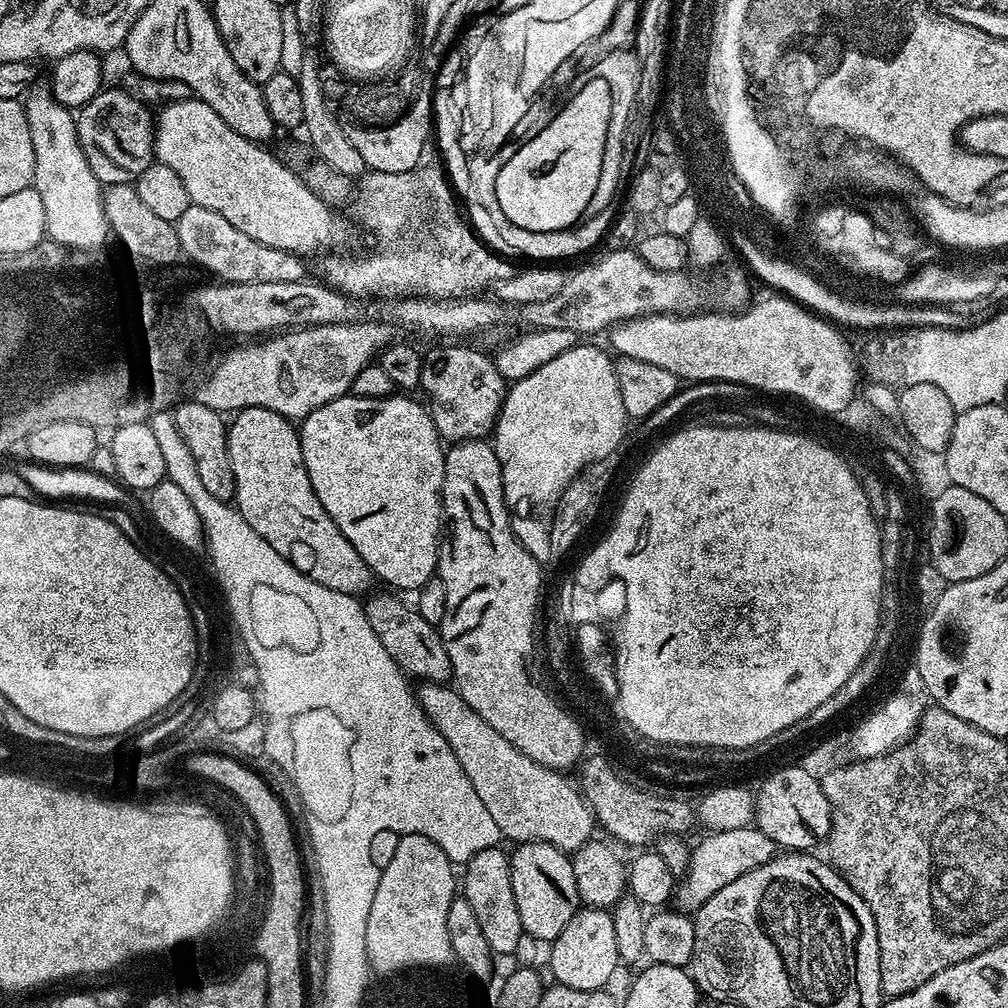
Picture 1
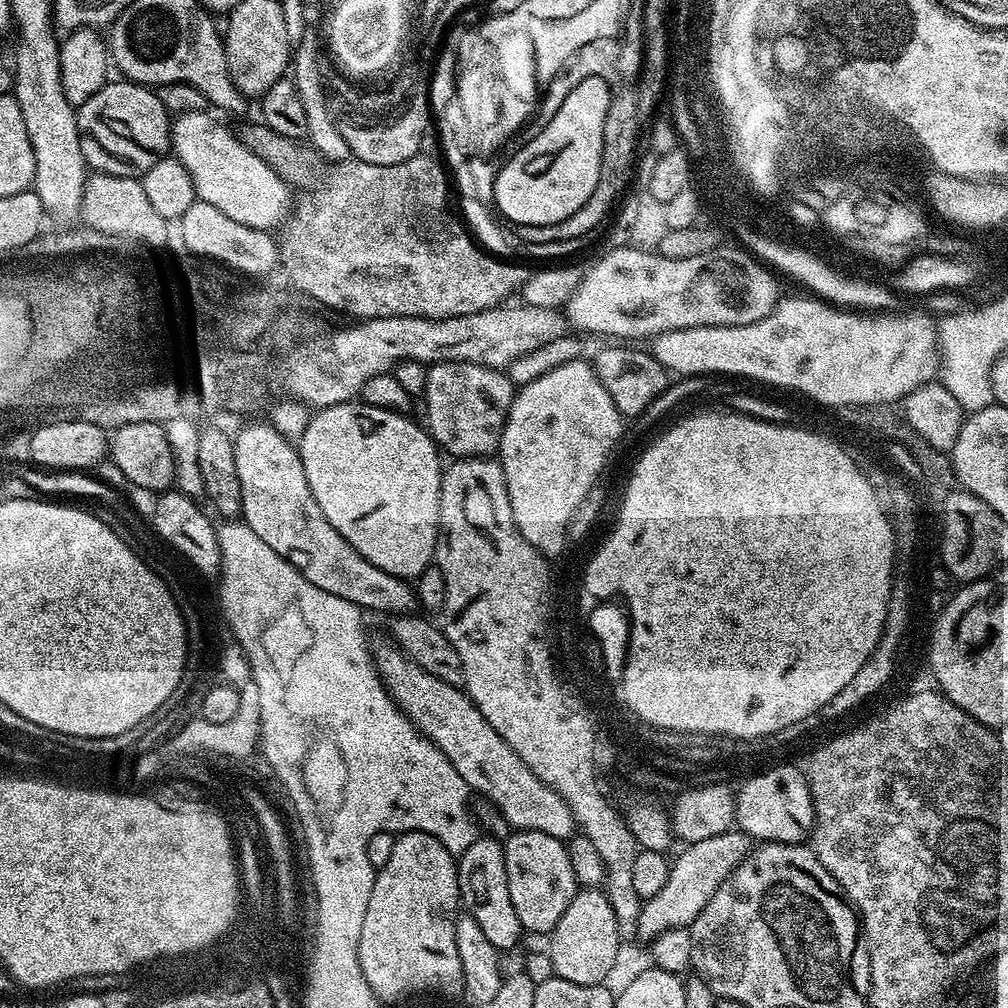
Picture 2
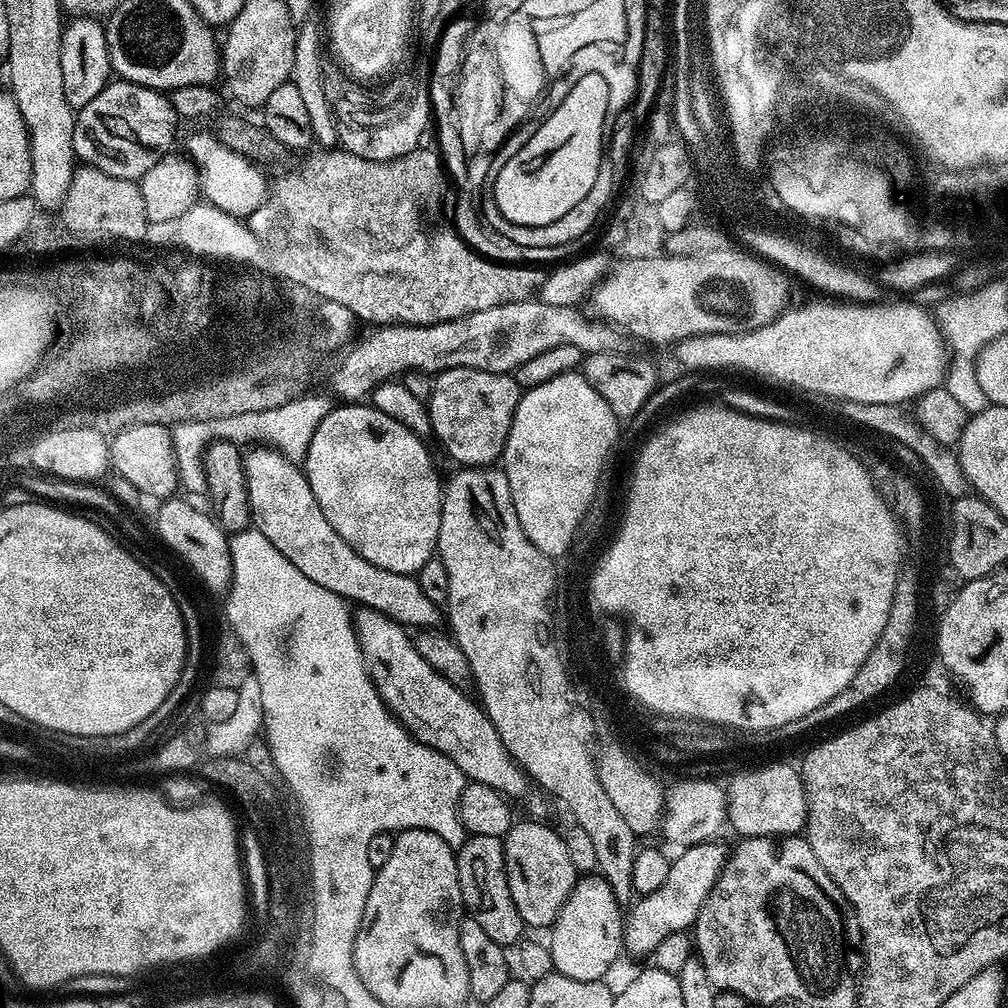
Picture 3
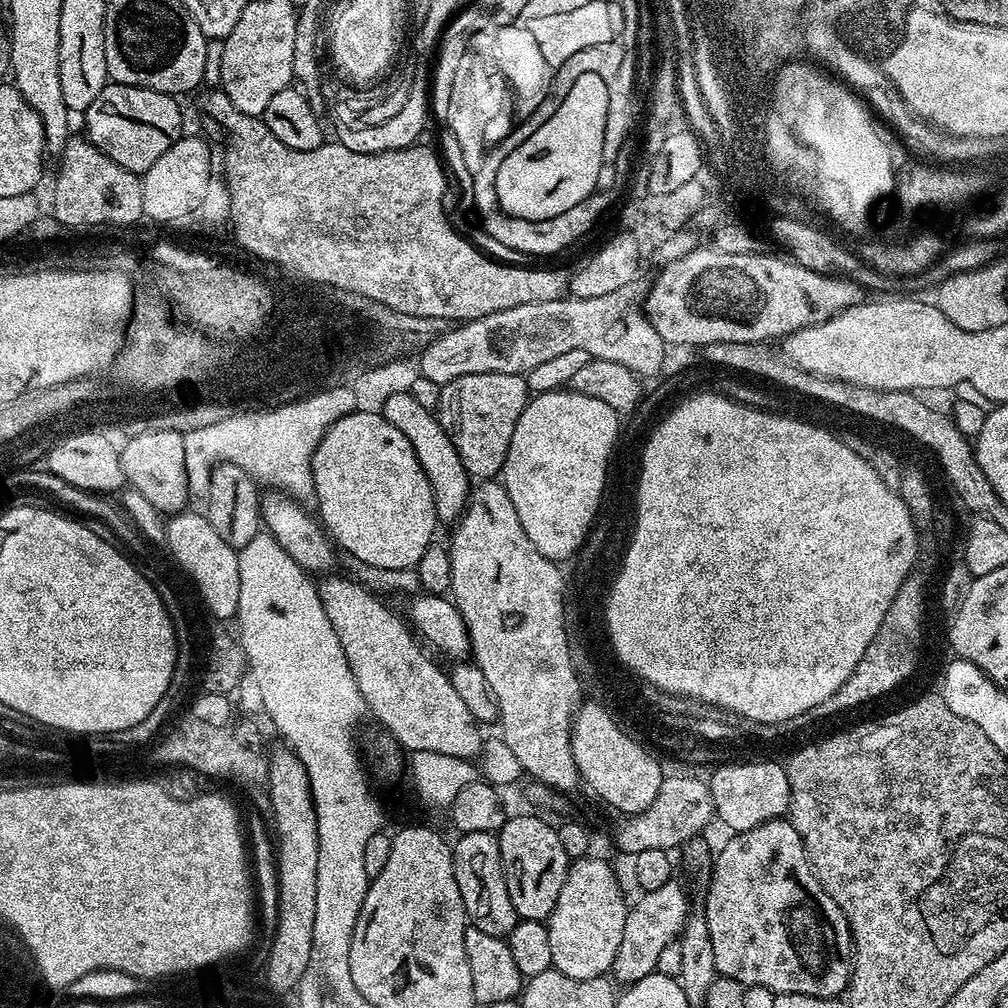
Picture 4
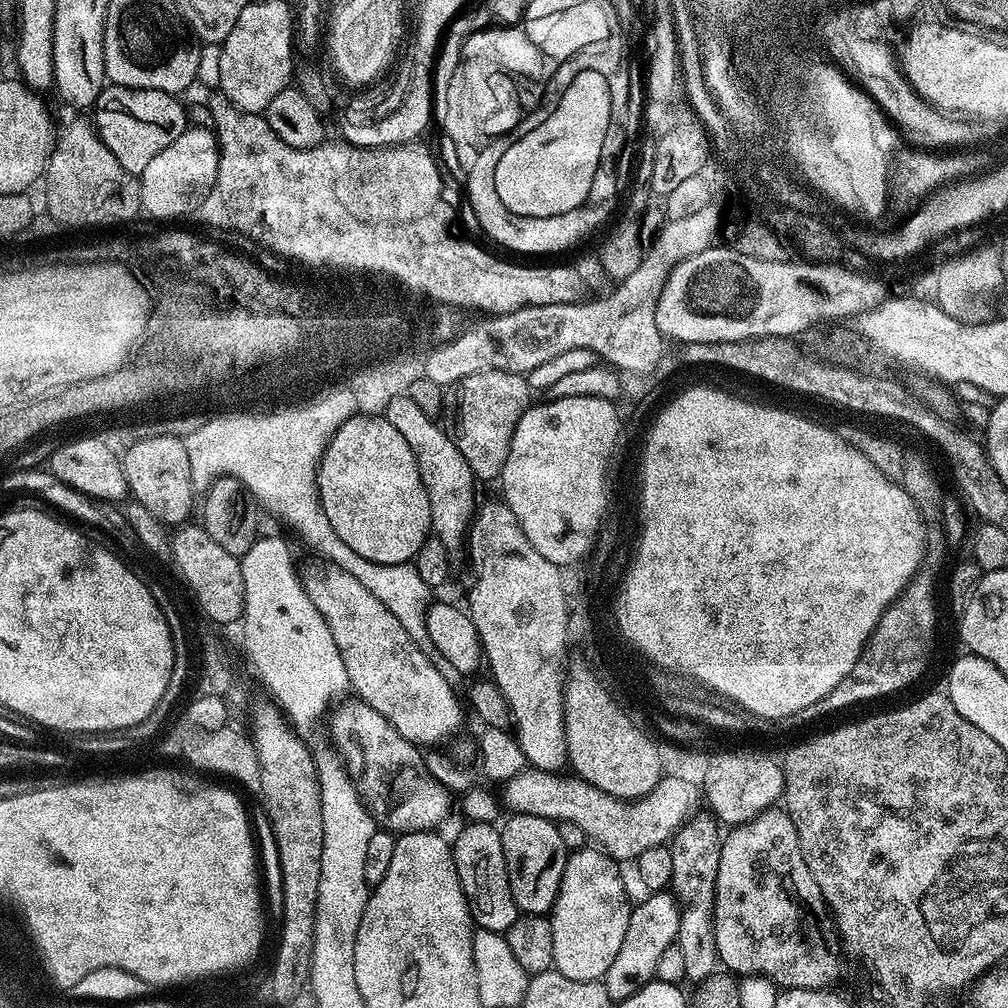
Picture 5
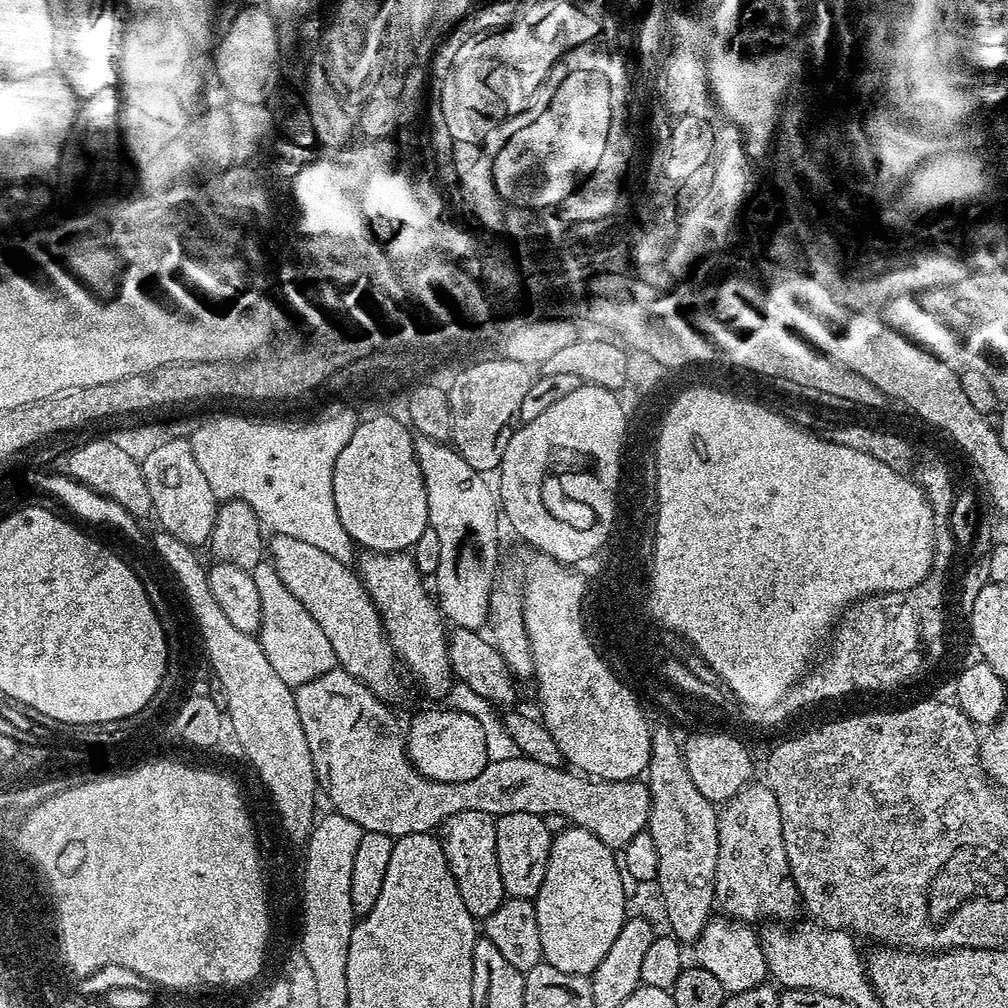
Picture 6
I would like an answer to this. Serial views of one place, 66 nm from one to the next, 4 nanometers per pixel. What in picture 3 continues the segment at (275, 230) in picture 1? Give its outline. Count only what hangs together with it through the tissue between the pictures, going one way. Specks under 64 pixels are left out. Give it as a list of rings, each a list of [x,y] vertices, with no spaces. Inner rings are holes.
[[[208,130],[194,133],[188,140],[186,152],[199,169],[202,196],[207,203],[239,218],[252,215],[266,195],[266,180],[255,163],[218,142],[218,138]]]

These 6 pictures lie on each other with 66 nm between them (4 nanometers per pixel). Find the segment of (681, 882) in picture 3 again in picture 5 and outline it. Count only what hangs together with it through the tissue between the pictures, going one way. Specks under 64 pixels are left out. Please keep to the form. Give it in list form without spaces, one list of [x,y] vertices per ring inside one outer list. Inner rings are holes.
[[[663,891],[645,895],[639,902],[641,904],[637,908],[635,905],[631,909],[624,941],[602,977],[606,994],[612,1002],[619,1002],[625,1000],[627,996],[633,996],[640,986],[646,983],[643,976],[647,976],[648,971],[651,971],[651,964],[658,964],[662,952],[676,942],[680,925],[680,909],[675,899],[667,891]]]

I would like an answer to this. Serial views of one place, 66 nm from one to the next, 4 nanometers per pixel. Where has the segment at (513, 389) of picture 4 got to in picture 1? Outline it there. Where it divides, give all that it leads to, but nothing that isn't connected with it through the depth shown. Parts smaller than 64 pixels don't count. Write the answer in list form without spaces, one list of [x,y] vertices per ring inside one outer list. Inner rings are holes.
[[[464,342],[449,344],[452,344],[449,348],[436,348],[424,356],[420,388],[428,395],[426,404],[432,413],[432,421],[445,441],[485,439],[500,417],[506,381],[498,374],[498,366],[491,355],[467,348]]]

